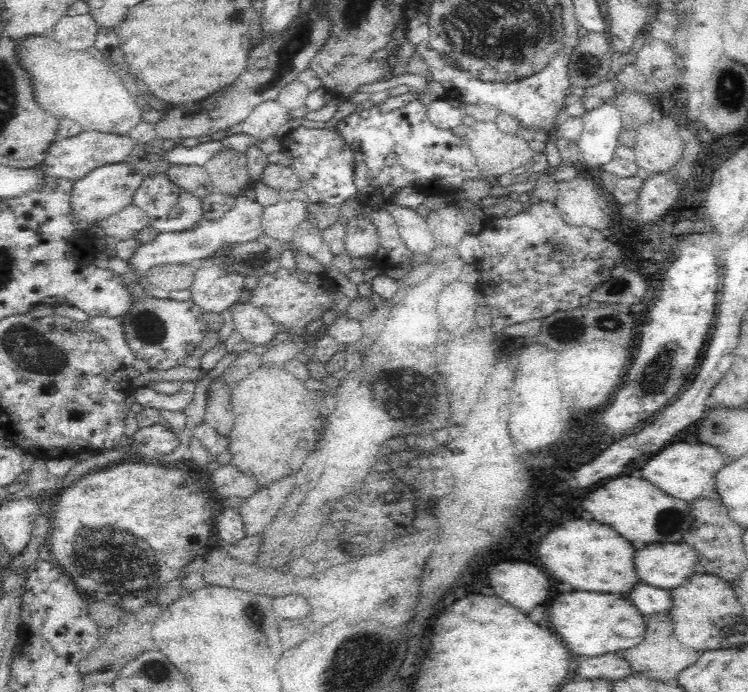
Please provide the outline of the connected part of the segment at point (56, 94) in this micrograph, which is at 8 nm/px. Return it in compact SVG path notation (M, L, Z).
M54 36L26 38L17 50L22 66L34 80L36 103L59 120L70 119L88 130L116 135L128 135L142 122L140 106L106 62L86 52L70 52Z

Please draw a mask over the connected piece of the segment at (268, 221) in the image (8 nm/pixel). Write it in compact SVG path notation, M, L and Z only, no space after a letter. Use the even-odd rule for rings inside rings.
M294 197L290 201L281 200L263 207L261 225L263 234L280 242L296 238L296 228L300 222L308 220L308 201Z

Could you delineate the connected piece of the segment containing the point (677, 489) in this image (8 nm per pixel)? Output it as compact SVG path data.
M676 442L676 444L666 446L656 456L652 456L646 462L646 466L642 468L642 476L674 498L682 498L685 501L696 500L716 494L714 492L714 476L718 474L718 470L724 464L726 464L726 456L710 444Z

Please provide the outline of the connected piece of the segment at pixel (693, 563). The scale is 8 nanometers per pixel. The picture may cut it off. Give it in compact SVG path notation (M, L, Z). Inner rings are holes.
M650 544L636 552L634 564L644 584L676 588L696 572L698 553L688 544Z

